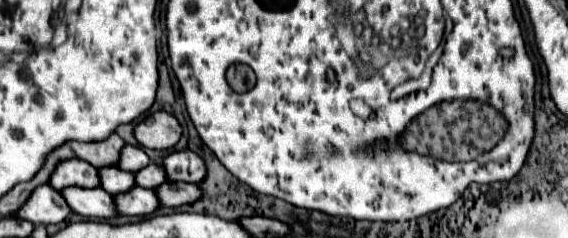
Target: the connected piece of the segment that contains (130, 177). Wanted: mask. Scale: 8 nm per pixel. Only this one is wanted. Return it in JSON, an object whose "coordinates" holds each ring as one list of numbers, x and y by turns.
{"coordinates":[[104,166,98,170,98,176,100,176,100,186,108,194,120,194,134,186,134,174,124,172,118,166]]}

